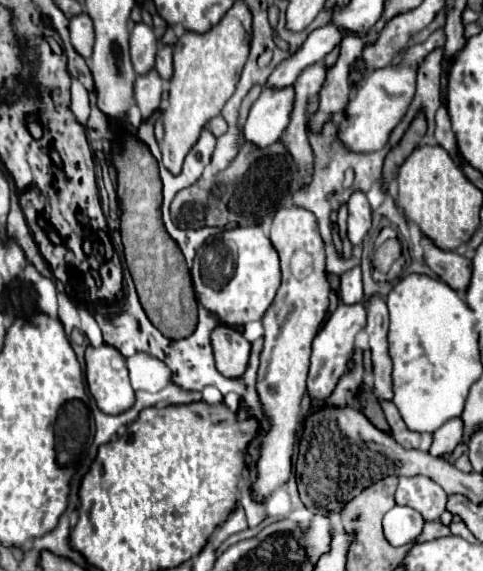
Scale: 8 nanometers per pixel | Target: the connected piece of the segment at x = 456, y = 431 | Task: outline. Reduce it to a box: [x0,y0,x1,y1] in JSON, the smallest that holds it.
[429,419,463,457]

